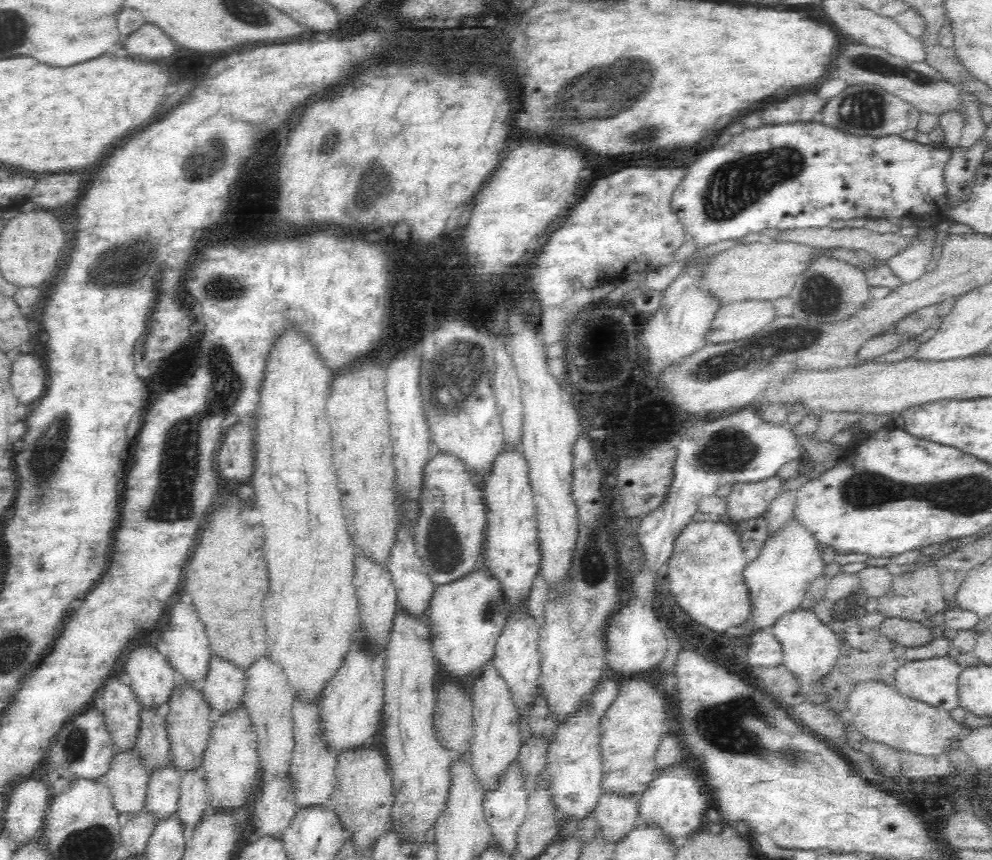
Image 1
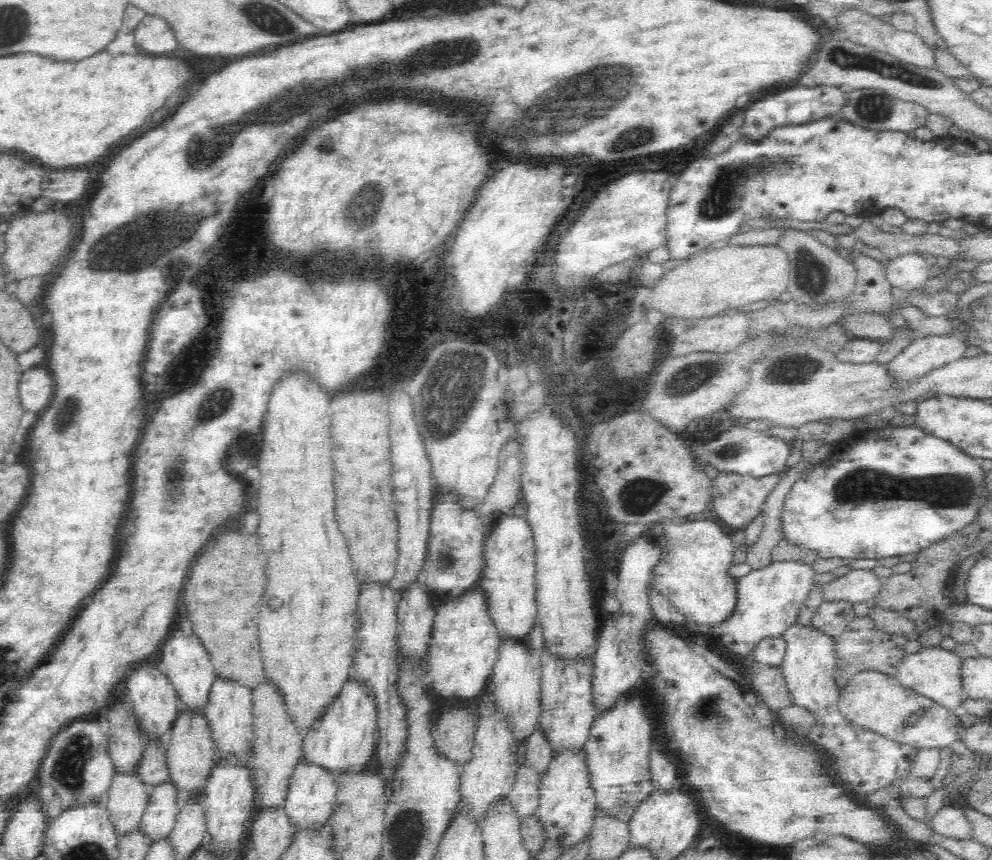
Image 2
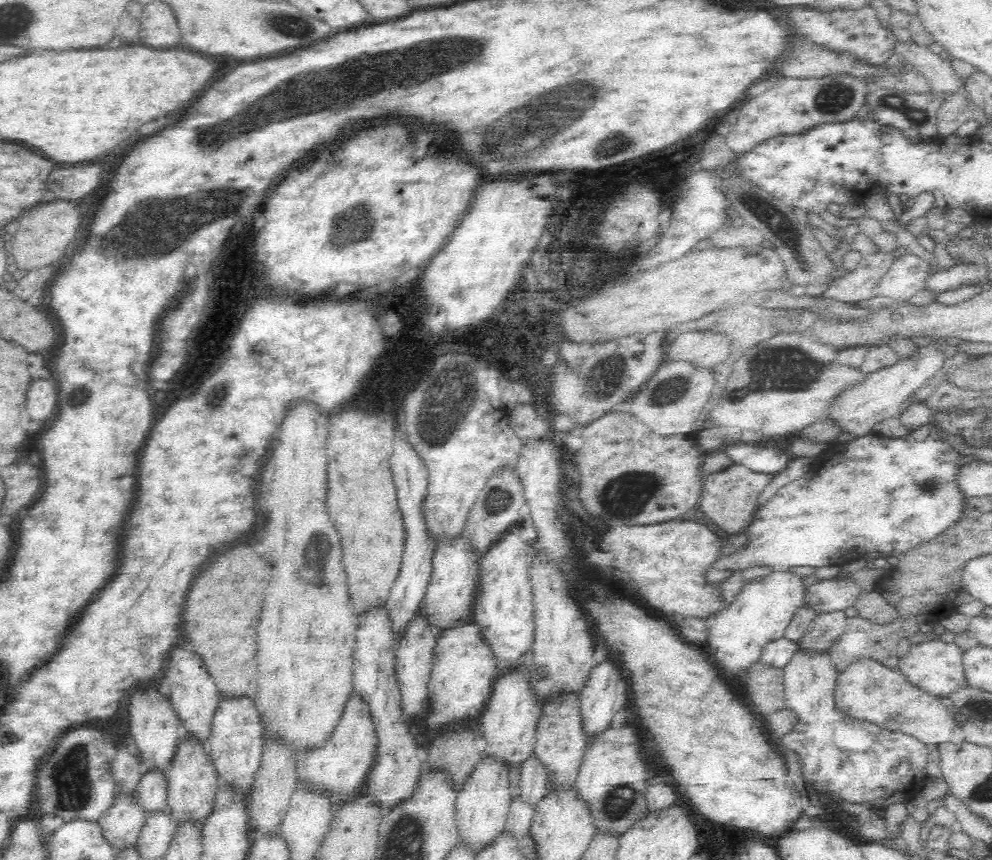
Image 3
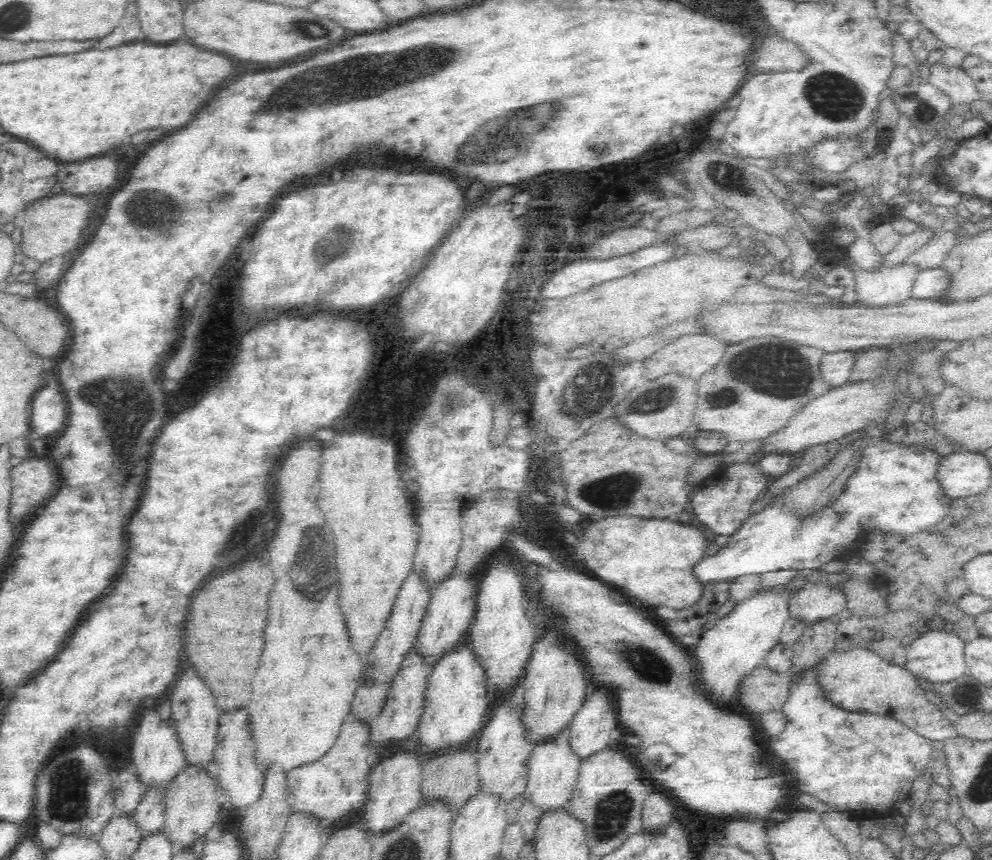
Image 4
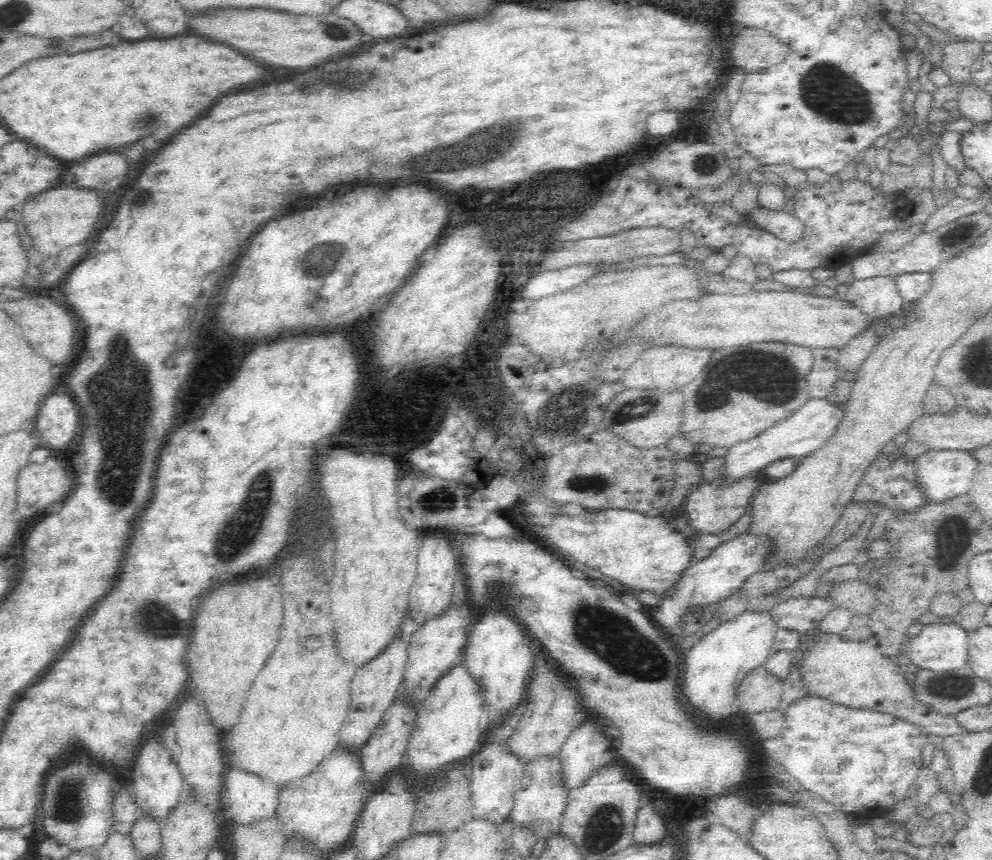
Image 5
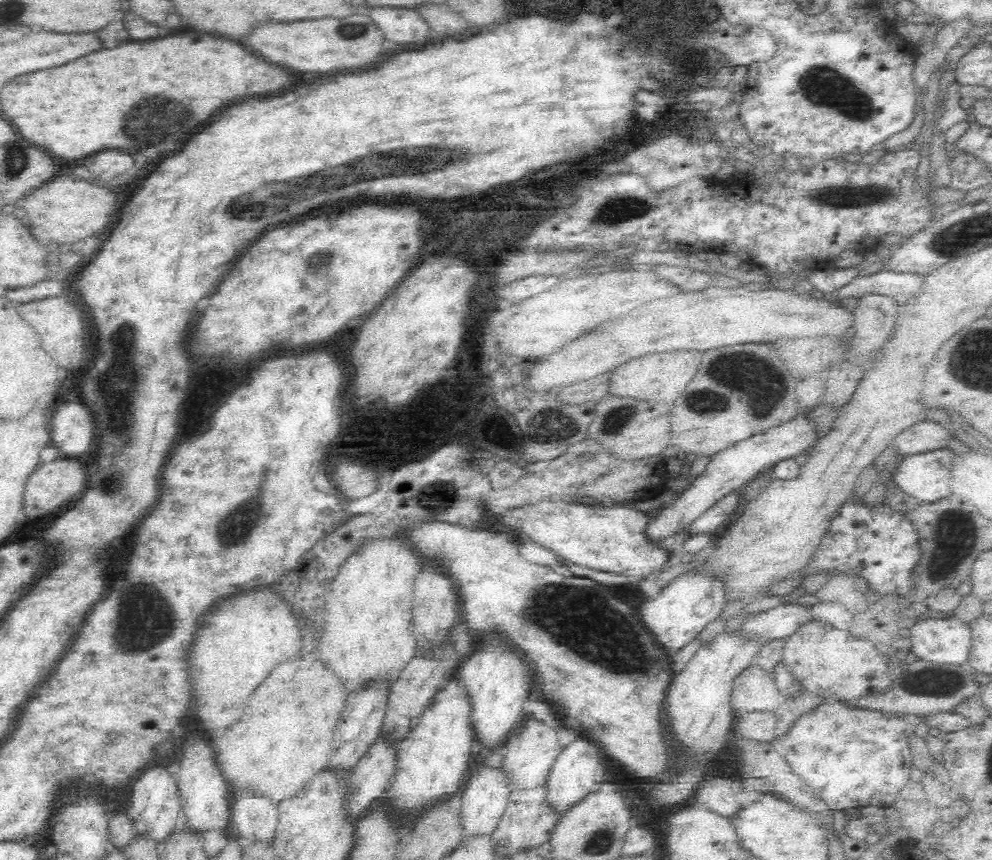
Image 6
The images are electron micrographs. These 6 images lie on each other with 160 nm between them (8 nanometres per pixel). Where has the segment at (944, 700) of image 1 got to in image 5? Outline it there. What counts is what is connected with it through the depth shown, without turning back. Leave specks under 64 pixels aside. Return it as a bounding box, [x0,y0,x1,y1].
[905,621,969,673]

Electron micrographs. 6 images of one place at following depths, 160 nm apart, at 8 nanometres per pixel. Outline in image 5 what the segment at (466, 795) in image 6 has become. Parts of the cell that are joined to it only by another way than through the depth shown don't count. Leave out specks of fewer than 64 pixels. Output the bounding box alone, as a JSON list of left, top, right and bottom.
[470,742,524,824]

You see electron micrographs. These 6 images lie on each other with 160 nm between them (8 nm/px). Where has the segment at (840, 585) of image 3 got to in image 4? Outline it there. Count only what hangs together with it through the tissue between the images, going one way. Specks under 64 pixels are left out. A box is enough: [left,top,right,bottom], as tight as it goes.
[786,582,846,626]

